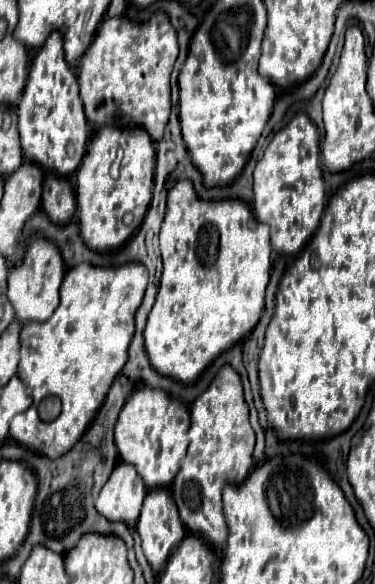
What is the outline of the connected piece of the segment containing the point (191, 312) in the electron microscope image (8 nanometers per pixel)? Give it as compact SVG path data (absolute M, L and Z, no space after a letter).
M182 180L178 182L166 200L166 216L160 228L160 250L162 250L162 262L164 262L164 270L162 270L162 280L158 286L158 298L154 308L148 314L148 322L144 328L144 344L146 344L146 354L150 358L150 364L156 372L164 374L164 376L172 376L180 382L194 382L200 372L216 358L220 356L224 350L232 348L234 344L238 344L240 340L244 340L252 328L256 326L256 322L260 320L262 308L264 308L264 290L270 278L270 268L272 268L272 248L270 248L270 234L266 230L266 224L260 224L258 218L252 214L252 210L238 198L224 198L224 200L200 200L194 184L190 180Z

